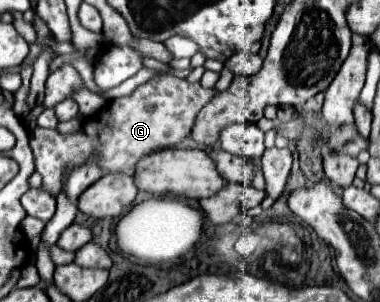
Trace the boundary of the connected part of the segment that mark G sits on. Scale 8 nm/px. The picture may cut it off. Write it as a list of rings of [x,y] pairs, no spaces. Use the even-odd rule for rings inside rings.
[[[162,74],[138,86],[130,96],[110,100],[98,114],[86,118],[82,128],[74,134],[36,128],[30,136],[30,148],[34,152],[36,172],[42,176],[42,188],[50,196],[58,198],[64,174],[80,168],[92,156],[98,158],[98,166],[104,174],[134,174],[142,156],[162,148],[172,148],[190,138],[198,112],[216,94],[218,92],[214,88],[204,88],[200,82],[188,82],[186,78],[178,78],[174,74]]]

